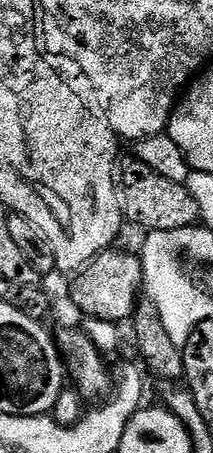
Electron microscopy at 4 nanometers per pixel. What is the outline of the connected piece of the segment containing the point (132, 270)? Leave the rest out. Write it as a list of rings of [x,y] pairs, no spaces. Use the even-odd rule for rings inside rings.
[[[121,247],[104,250],[90,264],[75,274],[72,285],[72,301],[84,312],[85,318],[97,317],[124,323],[136,312],[136,302],[141,300],[143,263],[134,252],[127,253]]]

